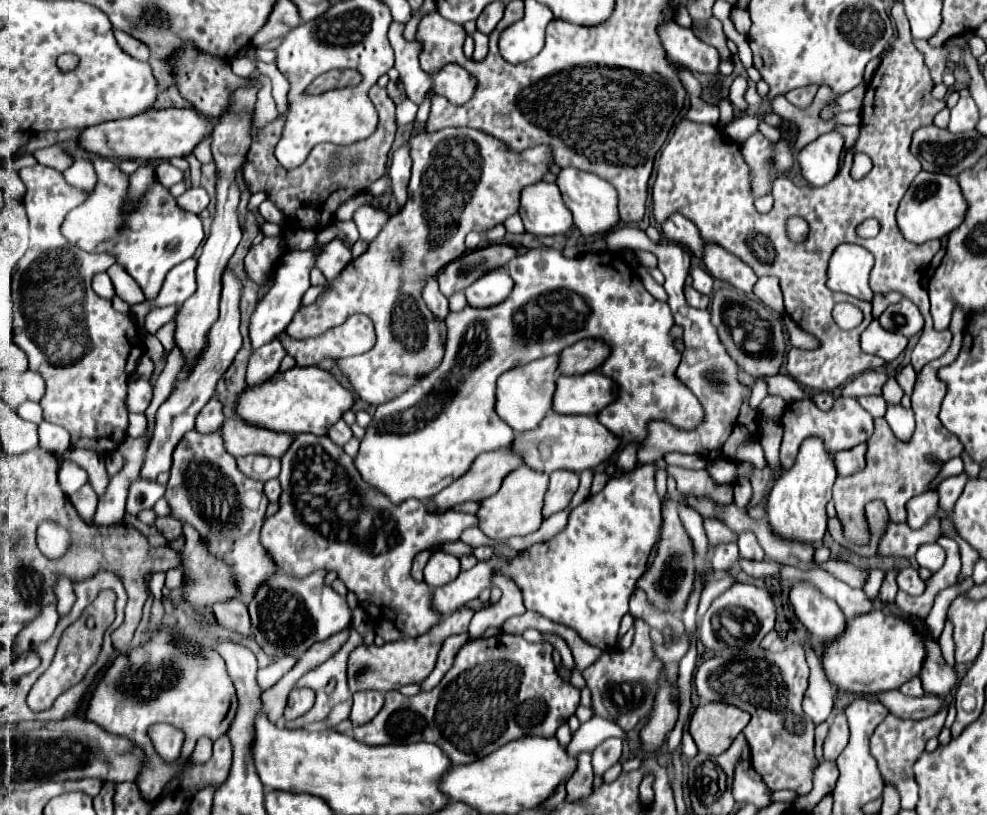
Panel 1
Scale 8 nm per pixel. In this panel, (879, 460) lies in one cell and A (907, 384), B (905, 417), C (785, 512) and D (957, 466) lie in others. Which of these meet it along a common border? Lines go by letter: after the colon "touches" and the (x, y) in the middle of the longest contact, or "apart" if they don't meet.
A: touches (914, 384)
B: touches (894, 433)
C: touches (832, 487)
D: touches (940, 469)

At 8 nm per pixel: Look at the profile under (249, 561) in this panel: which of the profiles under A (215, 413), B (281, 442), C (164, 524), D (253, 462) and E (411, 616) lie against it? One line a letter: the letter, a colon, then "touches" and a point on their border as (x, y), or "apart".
A: touches (205, 433)
B: touches (224, 446)
C: touches (175, 518)
D: touches (246, 475)
E: touches (264, 546)

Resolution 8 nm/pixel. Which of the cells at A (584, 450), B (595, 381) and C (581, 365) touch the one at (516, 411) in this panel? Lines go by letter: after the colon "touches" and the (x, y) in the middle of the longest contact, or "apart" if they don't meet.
A: touches (534, 427)
B: touches (553, 392)
C: touches (557, 365)

